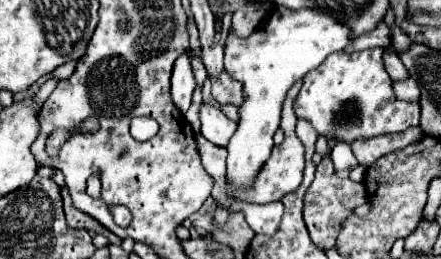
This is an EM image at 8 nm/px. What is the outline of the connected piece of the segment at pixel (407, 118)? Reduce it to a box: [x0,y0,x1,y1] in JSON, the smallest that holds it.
[293,47,419,144]

